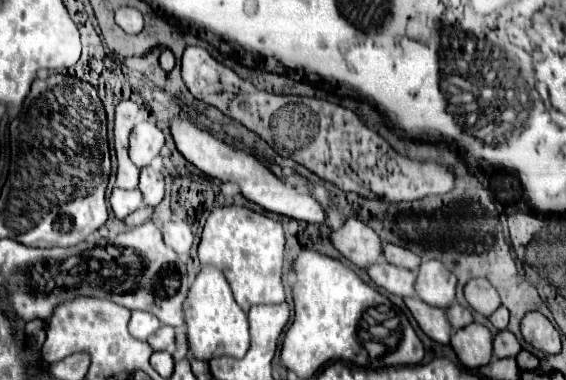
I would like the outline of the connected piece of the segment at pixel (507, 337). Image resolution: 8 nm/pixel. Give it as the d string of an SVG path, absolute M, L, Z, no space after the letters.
M502 330L496 338L494 338L494 354L496 358L510 358L510 356L518 356L522 350L518 338L508 332L508 330Z

